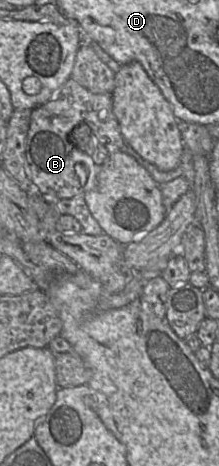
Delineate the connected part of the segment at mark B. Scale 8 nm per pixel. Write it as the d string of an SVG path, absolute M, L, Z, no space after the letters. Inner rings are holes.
M70 78L52 99L32 110L25 145L30 185L34 185L40 194L52 200L82 195L87 180L82 176L80 166L83 164L90 169L88 177L94 180L106 155L121 150L125 152L125 145L113 113L111 95L92 93ZM81 123L86 123L98 139L97 148L92 156L77 148L70 140L72 130Z

